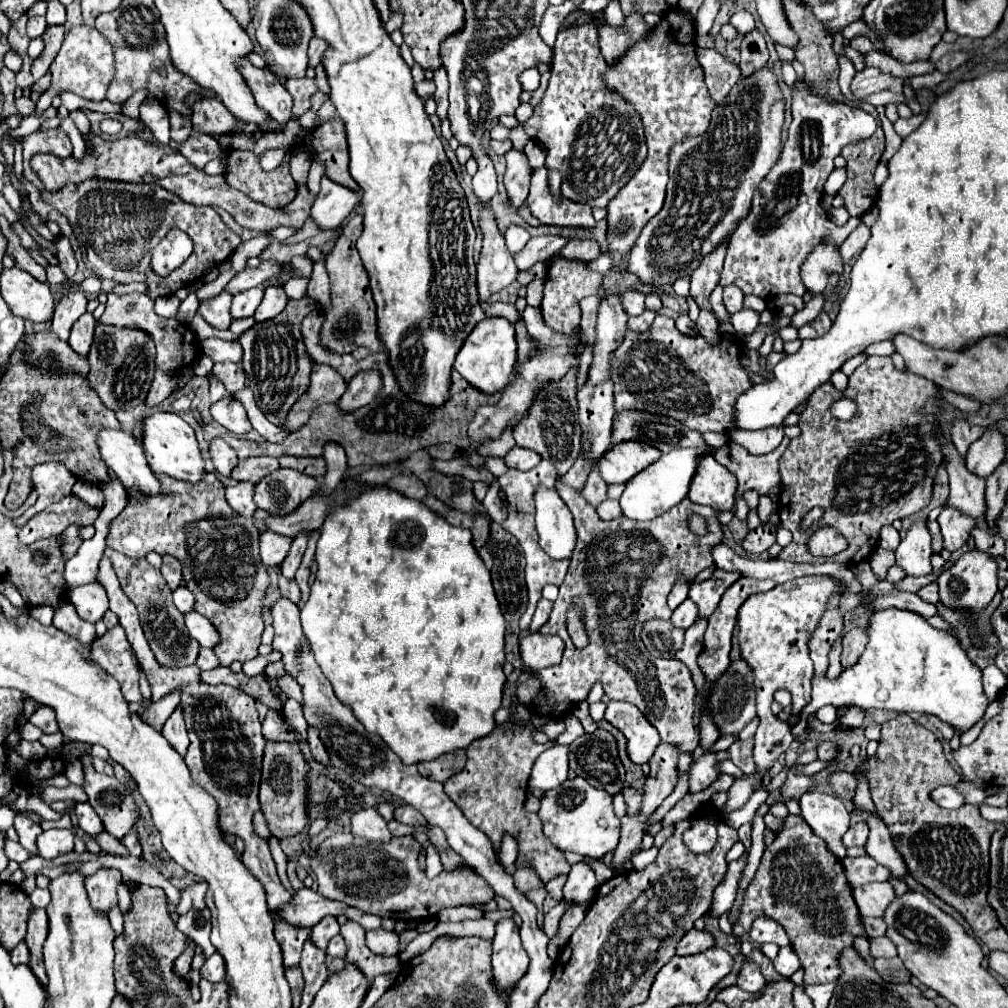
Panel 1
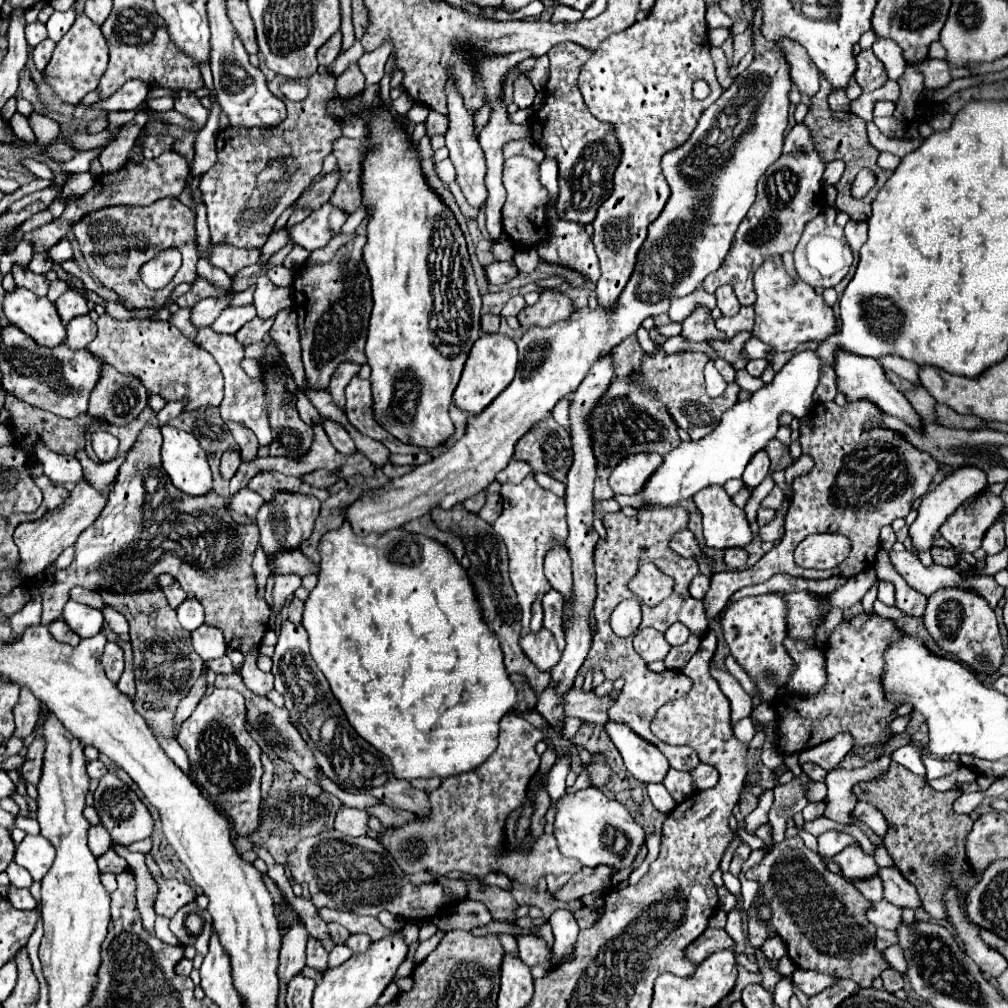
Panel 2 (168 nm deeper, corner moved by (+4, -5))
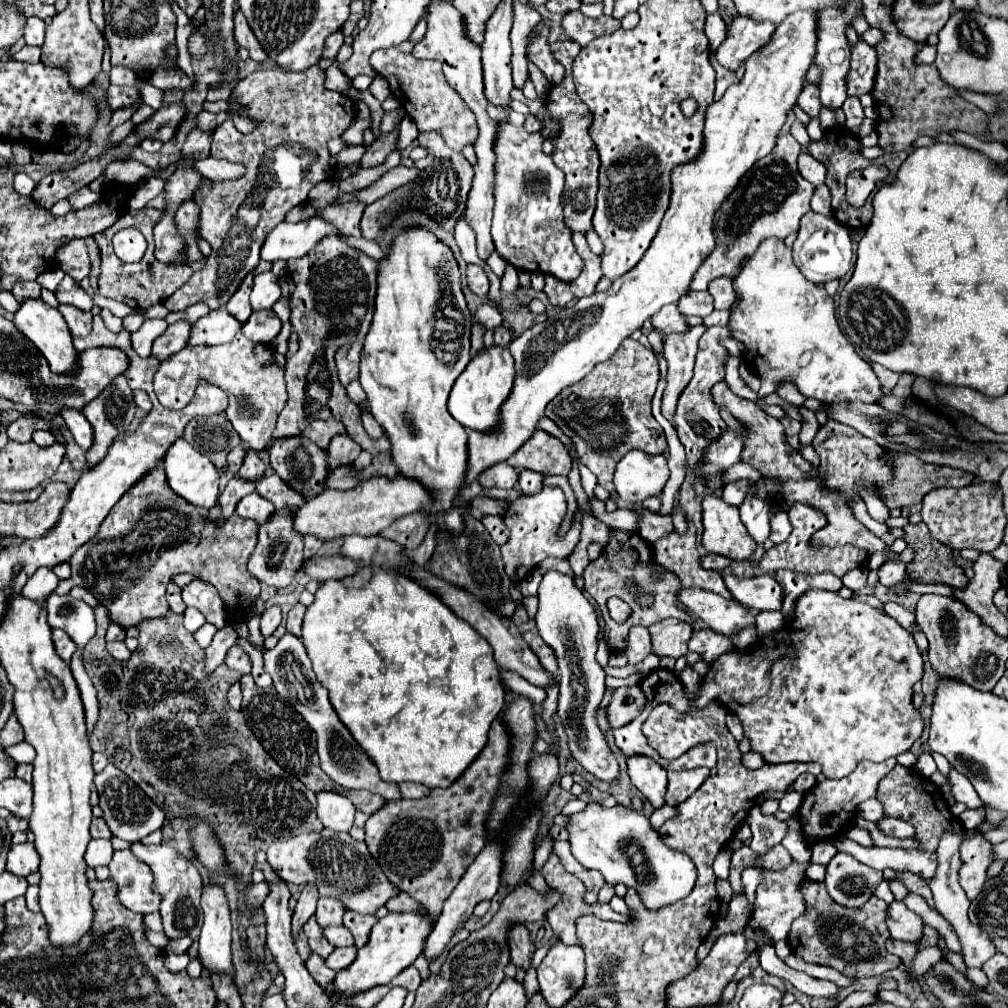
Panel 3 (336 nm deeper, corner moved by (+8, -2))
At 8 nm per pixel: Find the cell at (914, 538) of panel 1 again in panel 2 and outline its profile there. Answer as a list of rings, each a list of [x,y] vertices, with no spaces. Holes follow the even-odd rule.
[[[960,468],[956,470],[956,474],[944,478],[932,492],[928,492],[920,504],[920,510],[918,510],[918,518],[916,522],[910,526],[910,536],[914,540],[914,552],[922,550],[922,548],[930,548],[932,546],[932,540],[934,540],[934,534],[938,532],[940,524],[946,520],[948,514],[952,514],[966,498],[974,496],[976,492],[982,492],[984,488],[988,486],[988,482],[984,480],[984,474],[982,472],[976,472],[976,468]]]

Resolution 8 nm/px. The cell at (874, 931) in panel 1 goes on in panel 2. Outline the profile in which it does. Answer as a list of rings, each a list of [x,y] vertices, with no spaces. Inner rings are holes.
[[[878,928],[878,932],[876,932],[876,948],[886,950],[892,944],[898,944],[898,934],[896,932],[890,932],[890,930]]]

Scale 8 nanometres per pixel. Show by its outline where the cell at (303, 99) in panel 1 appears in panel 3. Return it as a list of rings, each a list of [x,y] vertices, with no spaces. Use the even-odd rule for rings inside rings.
[[[312,65],[310,69],[300,73],[288,73],[280,69],[258,69],[232,89],[230,99],[236,101],[240,109],[228,111],[230,117],[212,133],[210,157],[242,163],[246,167],[246,173],[238,179],[226,181],[212,181],[204,177],[204,187],[200,187],[200,193],[196,193],[194,201],[200,205],[200,233],[210,243],[212,253],[202,259],[202,269],[196,269],[192,277],[164,301],[168,311],[184,311],[186,307],[198,301],[208,303],[210,309],[222,309],[232,297],[232,293],[238,289],[242,279],[258,265],[264,237],[268,237],[268,233],[284,219],[284,215],[294,205],[306,201],[308,191],[316,183],[332,177],[328,141],[340,137],[354,121],[356,103],[344,93],[326,89],[324,79],[326,73],[318,65]],[[238,115],[252,119],[256,123],[256,129],[248,135],[240,133],[232,121],[232,117]]]

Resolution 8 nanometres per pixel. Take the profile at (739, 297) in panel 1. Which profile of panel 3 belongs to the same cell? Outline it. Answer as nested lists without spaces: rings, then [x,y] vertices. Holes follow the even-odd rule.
[[[726,277],[714,279],[708,285],[708,291],[714,297],[714,309],[730,309],[732,307],[732,303],[734,303],[734,287],[732,287],[730,279],[726,279]]]

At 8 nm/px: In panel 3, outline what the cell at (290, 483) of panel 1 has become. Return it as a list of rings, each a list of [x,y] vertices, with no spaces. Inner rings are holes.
[[[274,513],[266,523],[258,529],[258,545],[252,551],[252,557],[248,559],[248,571],[266,585],[272,585],[276,589],[286,587],[292,583],[294,573],[300,569],[304,557],[302,557],[302,537],[292,527],[292,513]]]

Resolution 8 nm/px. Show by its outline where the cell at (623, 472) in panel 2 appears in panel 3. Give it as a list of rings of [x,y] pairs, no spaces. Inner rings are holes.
[[[640,449],[628,451],[616,465],[614,485],[626,503],[642,503],[646,497],[660,495],[670,477],[664,455],[648,455]]]

